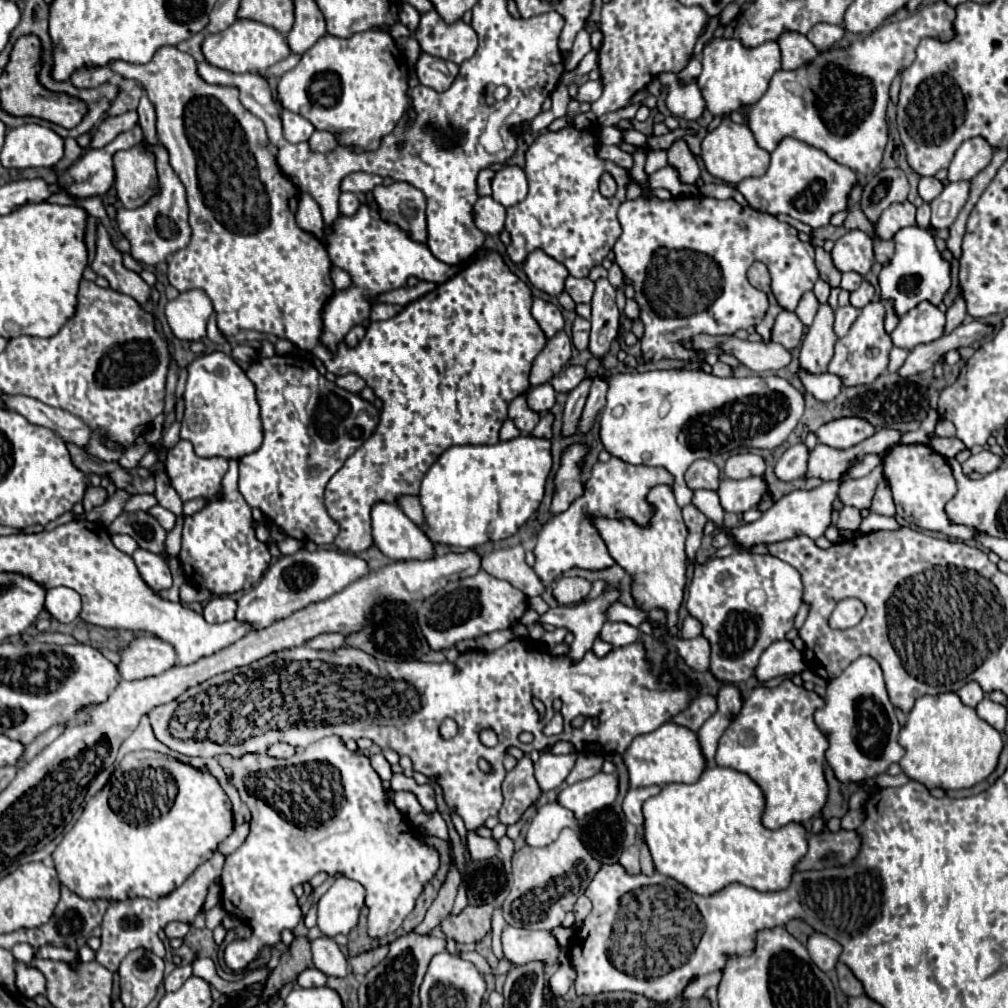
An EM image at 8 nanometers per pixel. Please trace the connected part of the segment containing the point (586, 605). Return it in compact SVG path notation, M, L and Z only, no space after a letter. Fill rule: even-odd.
M612 586L594 600L584 600L574 606L550 608L540 618L540 622L552 624L556 628L566 628L568 632L574 634L574 642L568 654L572 662L578 662L578 658L582 658L582 654L586 654L586 650L592 648L596 636L602 630L602 624L608 620L606 618L608 608L614 602L618 602L618 598L620 598L620 588Z

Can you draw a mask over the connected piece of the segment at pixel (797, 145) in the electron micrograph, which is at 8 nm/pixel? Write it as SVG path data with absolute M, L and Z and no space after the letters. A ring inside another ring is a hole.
M782 138L782 142L778 142L776 150L772 152L770 158L770 166L766 170L764 176L758 178L746 178L742 182L738 182L738 190L744 194L744 198L748 200L748 204L756 210L768 212L768 214L788 214L812 228L820 228L826 226L832 218L832 214L846 210L846 202L848 202L848 194L850 190L856 186L856 174L848 168L842 166L838 162L834 162L826 152L812 148L796 138Z

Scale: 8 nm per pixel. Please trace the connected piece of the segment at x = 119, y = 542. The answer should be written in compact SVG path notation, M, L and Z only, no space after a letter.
M114 534L111 535L112 542L121 551L132 555L138 548L137 542L128 535Z

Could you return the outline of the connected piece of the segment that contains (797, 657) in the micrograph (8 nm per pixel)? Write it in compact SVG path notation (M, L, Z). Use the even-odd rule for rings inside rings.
M790 640L772 642L764 654L760 656L760 664L756 668L756 678L760 682L768 682L780 676L792 676L806 668L802 654L792 646Z

